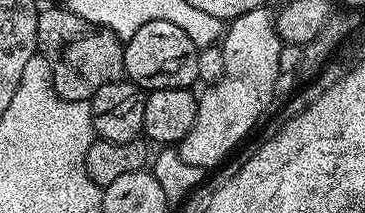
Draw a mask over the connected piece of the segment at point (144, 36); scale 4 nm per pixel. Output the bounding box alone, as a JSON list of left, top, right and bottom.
[122,21,199,92]

